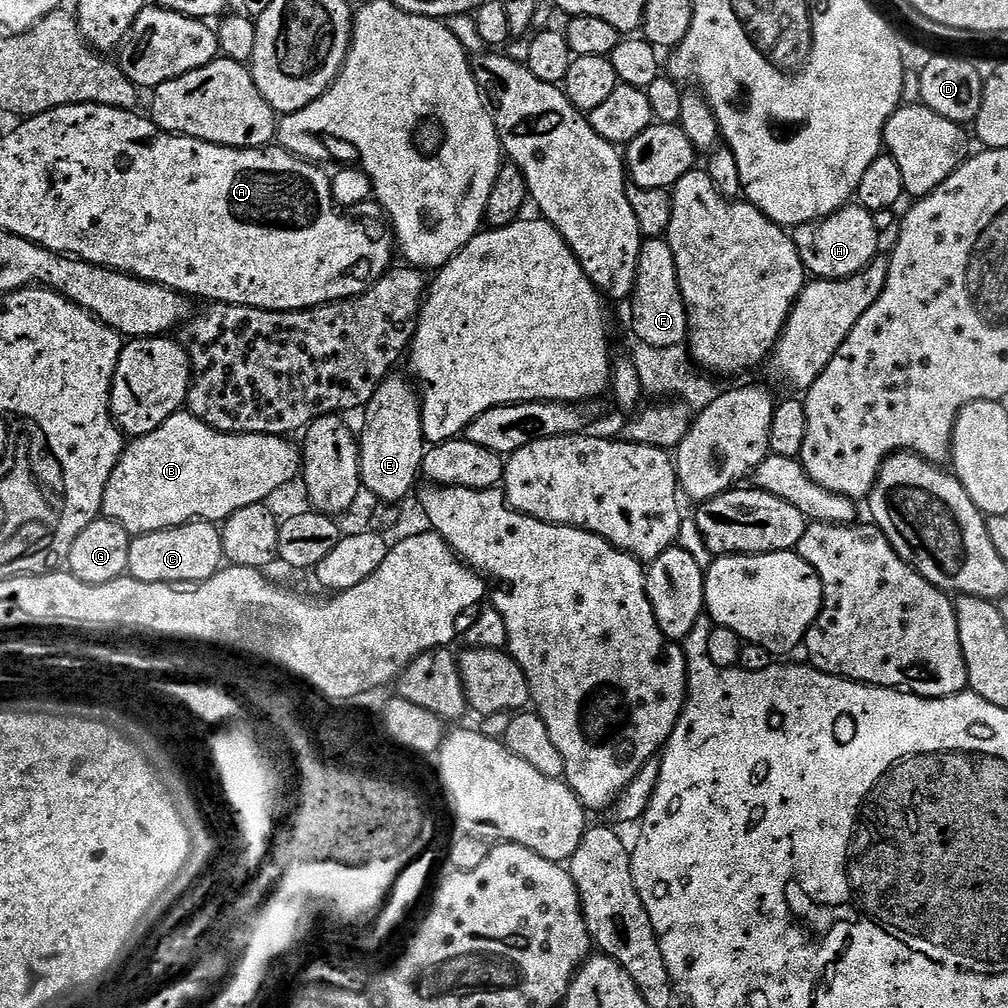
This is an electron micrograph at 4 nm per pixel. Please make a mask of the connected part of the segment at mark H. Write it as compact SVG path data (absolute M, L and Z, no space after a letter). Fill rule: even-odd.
M849 202L822 220L797 226L791 237L805 273L822 280L845 280L858 274L881 251L876 220L877 217L859 203Z

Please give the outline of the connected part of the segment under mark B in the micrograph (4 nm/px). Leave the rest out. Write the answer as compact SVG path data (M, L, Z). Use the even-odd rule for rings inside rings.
M181 410L174 412L162 426L158 426L152 432L147 432L145 436L137 436L125 447L124 453L120 455L120 461L114 466L114 474L110 474L110 482L106 482L106 494L104 495L103 515L109 520L118 522L133 537L144 536L147 532L157 532L163 528L177 528L183 524L193 522L223 522L230 518L238 510L243 510L246 506L263 504L271 501L271 496L279 488L284 488L292 479L299 477L302 472L302 452L299 447L292 445L291 439L283 436L267 436L266 434L246 434L245 432L219 432L206 422L202 422L193 412Z

